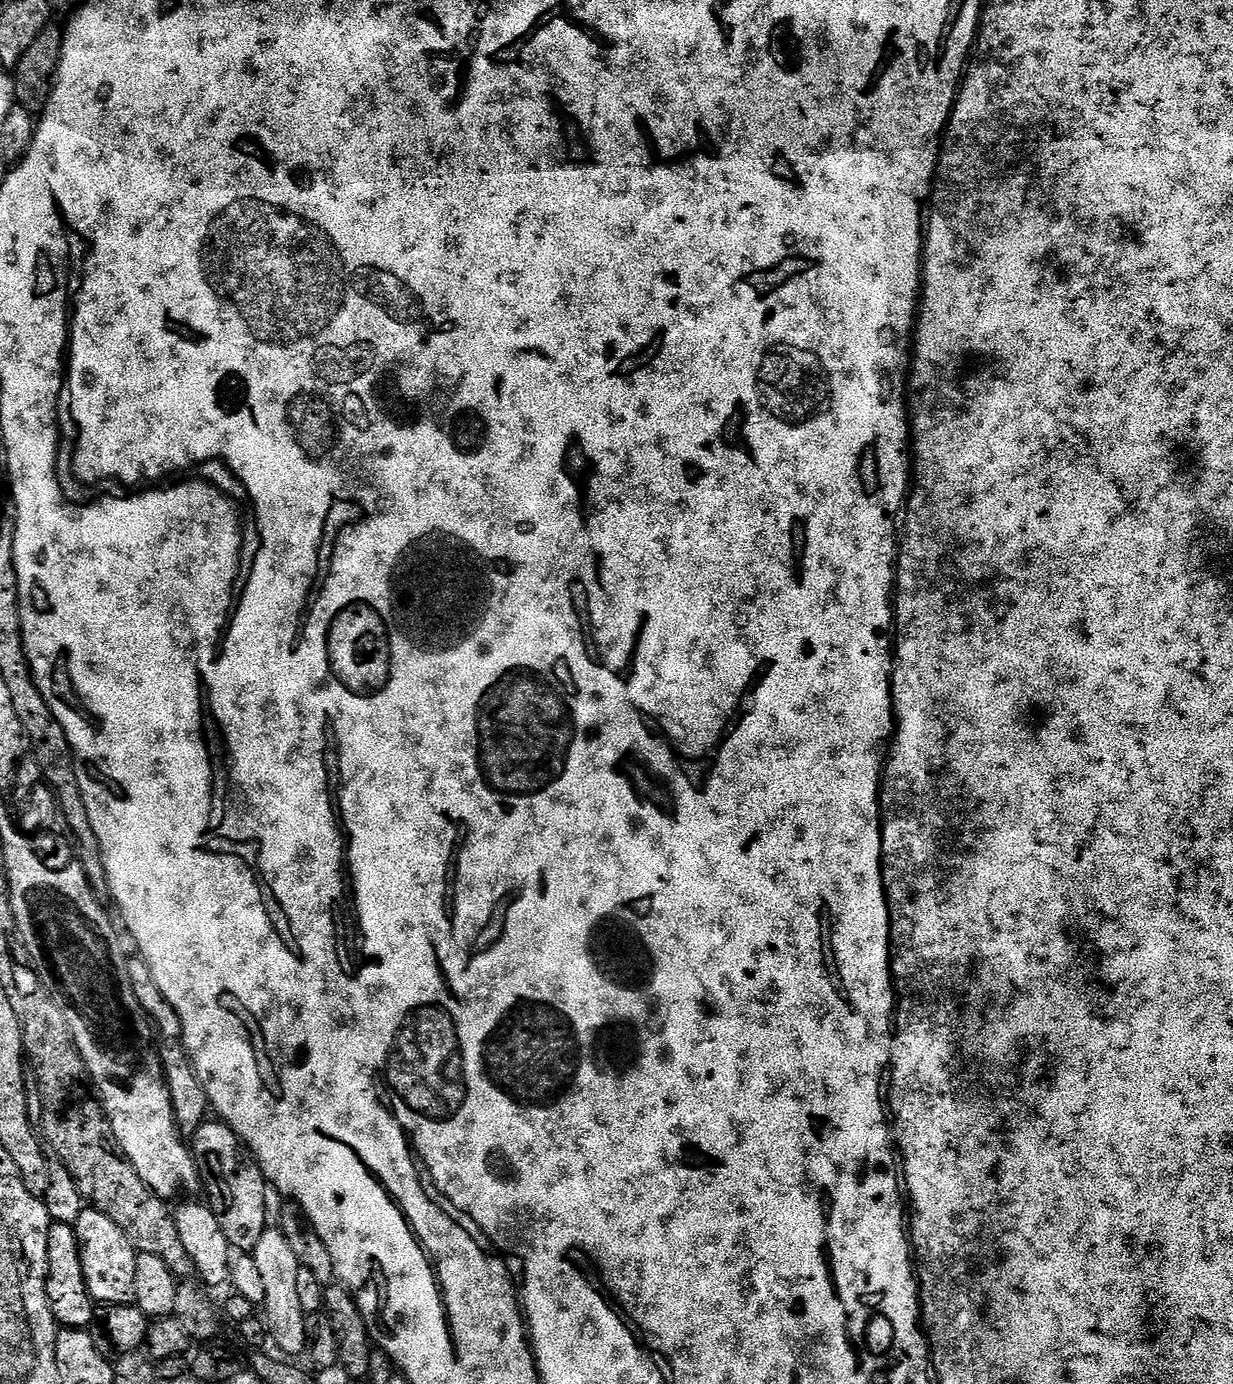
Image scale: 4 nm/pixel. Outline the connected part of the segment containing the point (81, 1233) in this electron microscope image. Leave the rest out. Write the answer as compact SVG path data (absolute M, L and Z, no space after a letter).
M88 1206L75 1224L76 1237L82 1258L82 1274L86 1278L86 1290L97 1305L130 1304L136 1299L134 1294L134 1270L136 1269L136 1248L132 1238L114 1222L106 1218L98 1209Z

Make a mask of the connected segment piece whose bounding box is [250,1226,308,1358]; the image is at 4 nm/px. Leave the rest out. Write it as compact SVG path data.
M269 1226L258 1241L258 1246L252 1249L250 1255L258 1262L258 1271L262 1274L262 1283L266 1289L266 1298L262 1305L262 1316L268 1325L271 1343L281 1348L288 1358L303 1357L308 1351L306 1338L305 1312L302 1302L298 1299L298 1270L301 1268L298 1258L294 1258L294 1249L286 1242L286 1234L279 1227Z

